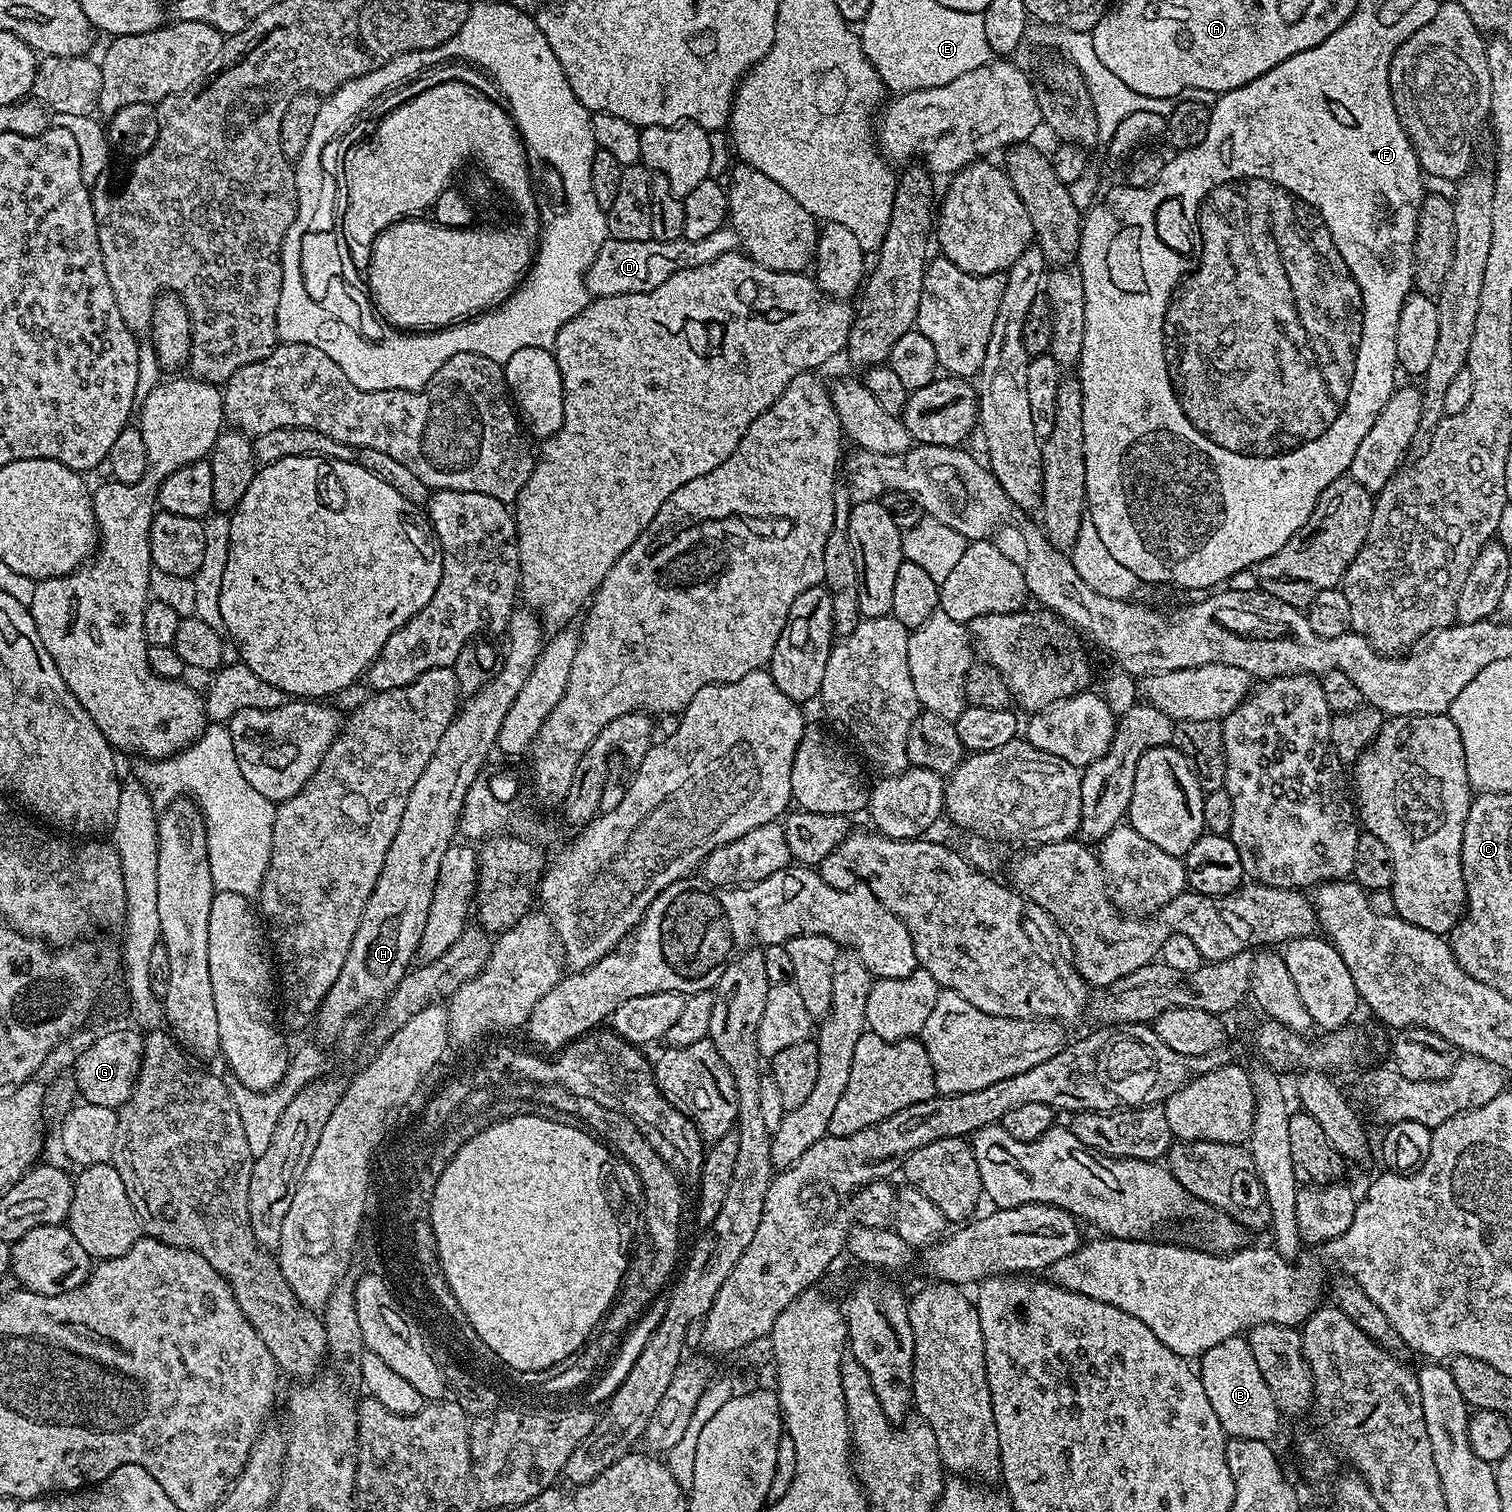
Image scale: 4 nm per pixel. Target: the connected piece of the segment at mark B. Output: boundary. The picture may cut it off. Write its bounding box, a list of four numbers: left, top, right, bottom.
[1198,1336,1282,1441]

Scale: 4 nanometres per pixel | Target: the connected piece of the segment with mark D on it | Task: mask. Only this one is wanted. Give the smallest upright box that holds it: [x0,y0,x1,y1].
[584,226,737,297]

